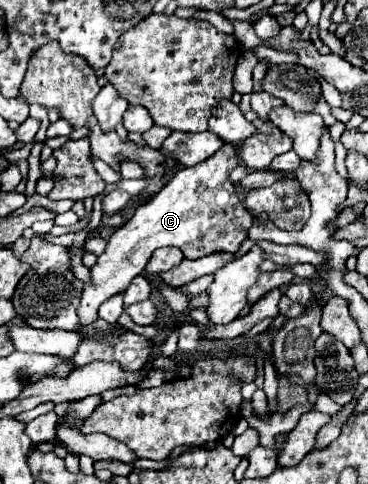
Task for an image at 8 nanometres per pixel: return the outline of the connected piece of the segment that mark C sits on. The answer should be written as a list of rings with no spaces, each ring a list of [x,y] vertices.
[[[224,145],[208,161],[194,167],[180,169],[154,197],[140,203],[130,221],[126,221],[108,241],[106,251],[90,269],[92,283],[84,285],[80,301],[80,323],[88,325],[98,317],[98,307],[108,297],[128,289],[130,281],[144,273],[148,259],[158,247],[178,247],[186,259],[200,259],[210,253],[236,253],[248,229],[252,227],[252,213],[240,201],[234,183],[228,179],[230,171],[240,163],[234,145]]]

